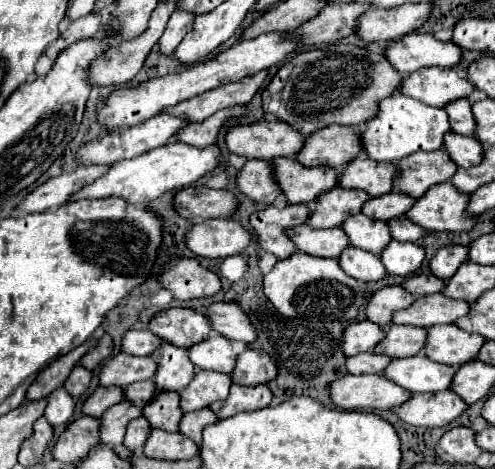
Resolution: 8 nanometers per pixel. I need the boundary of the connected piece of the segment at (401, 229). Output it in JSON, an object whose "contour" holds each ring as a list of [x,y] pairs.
{"contour":[[[405,216],[389,220],[389,228],[391,228],[393,238],[399,242],[419,242],[421,238],[425,238],[429,234],[425,228],[419,228]]]}

